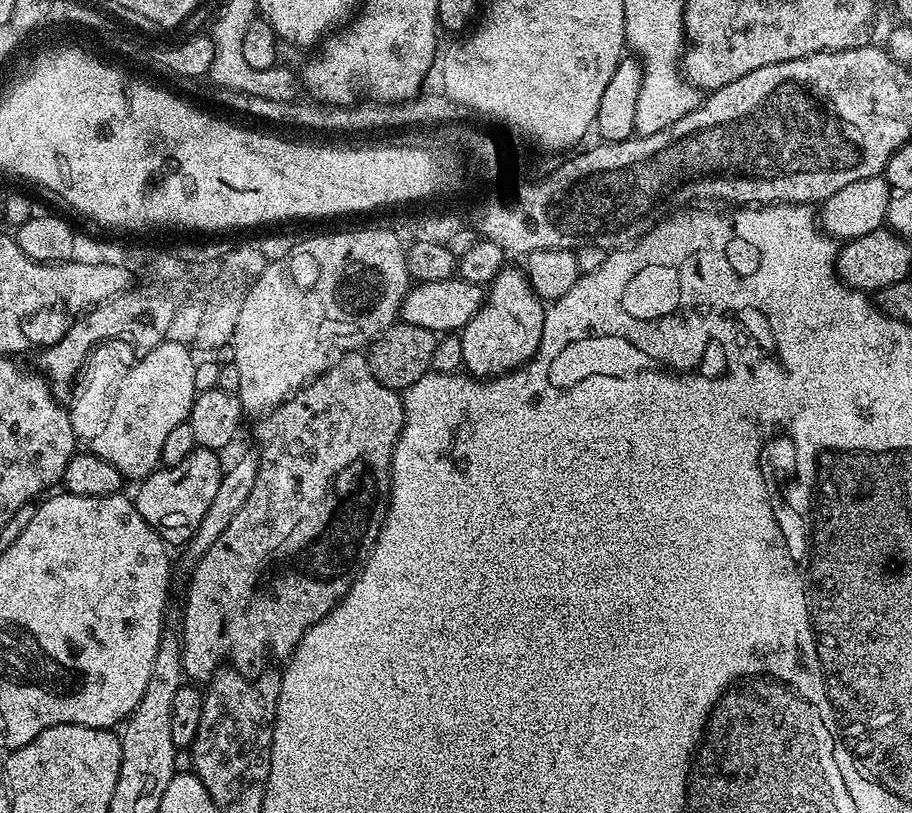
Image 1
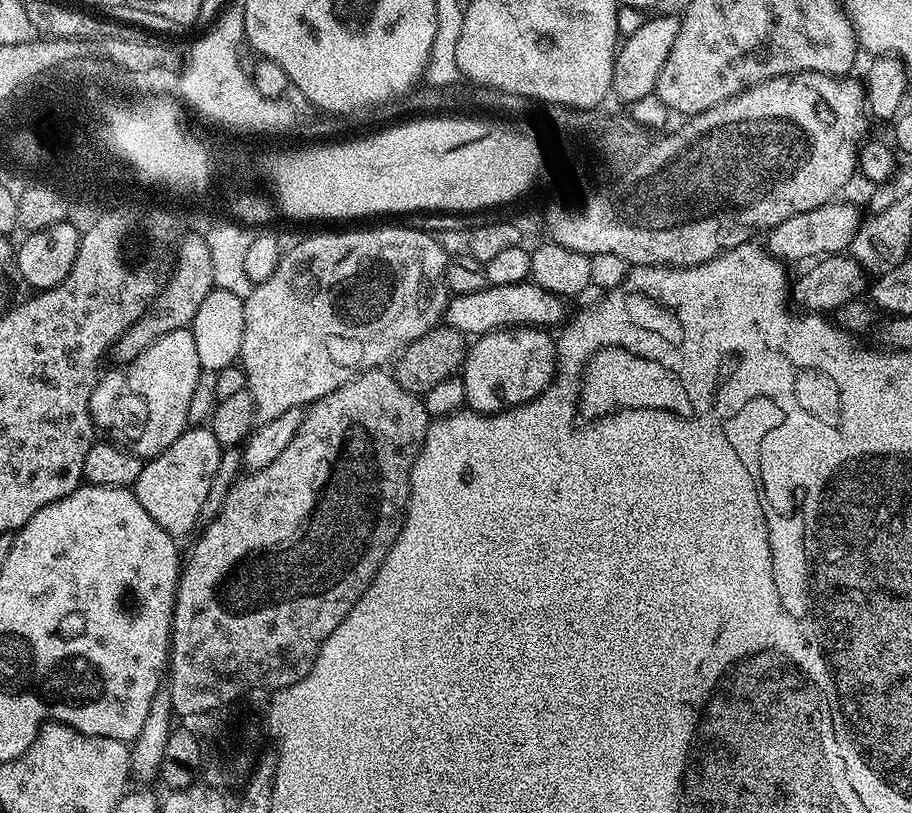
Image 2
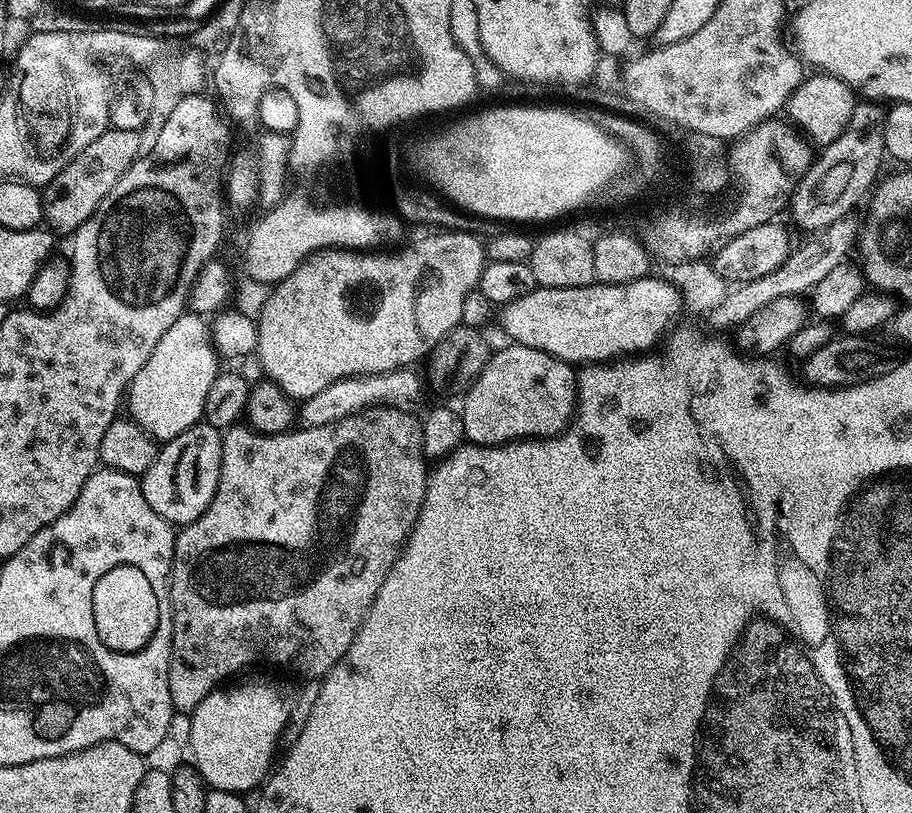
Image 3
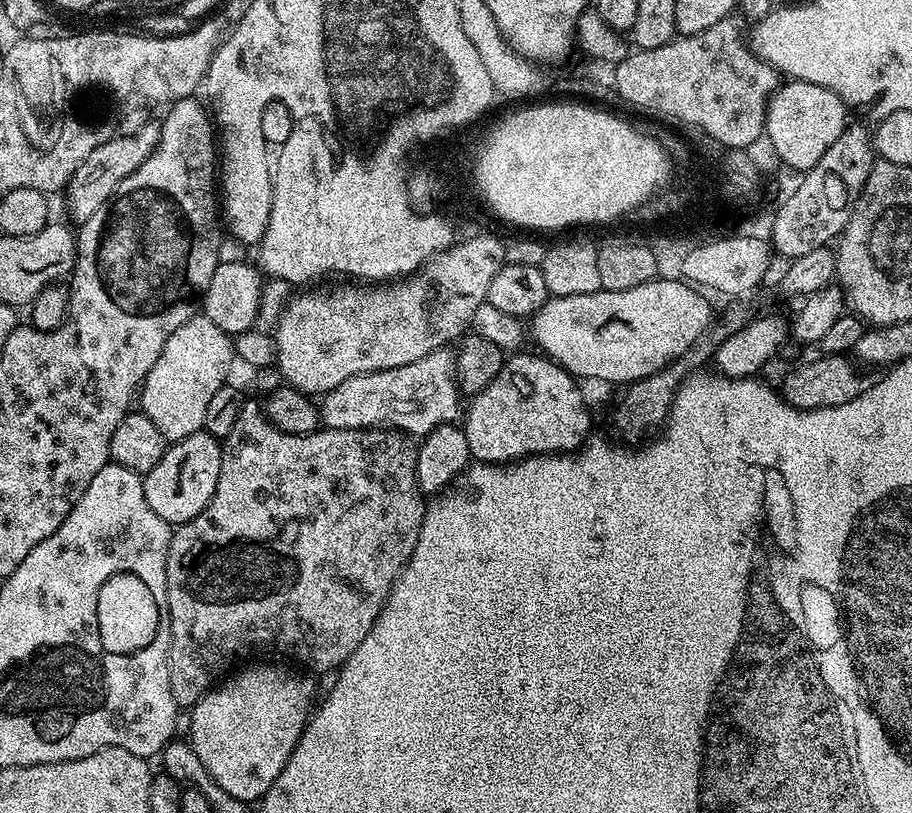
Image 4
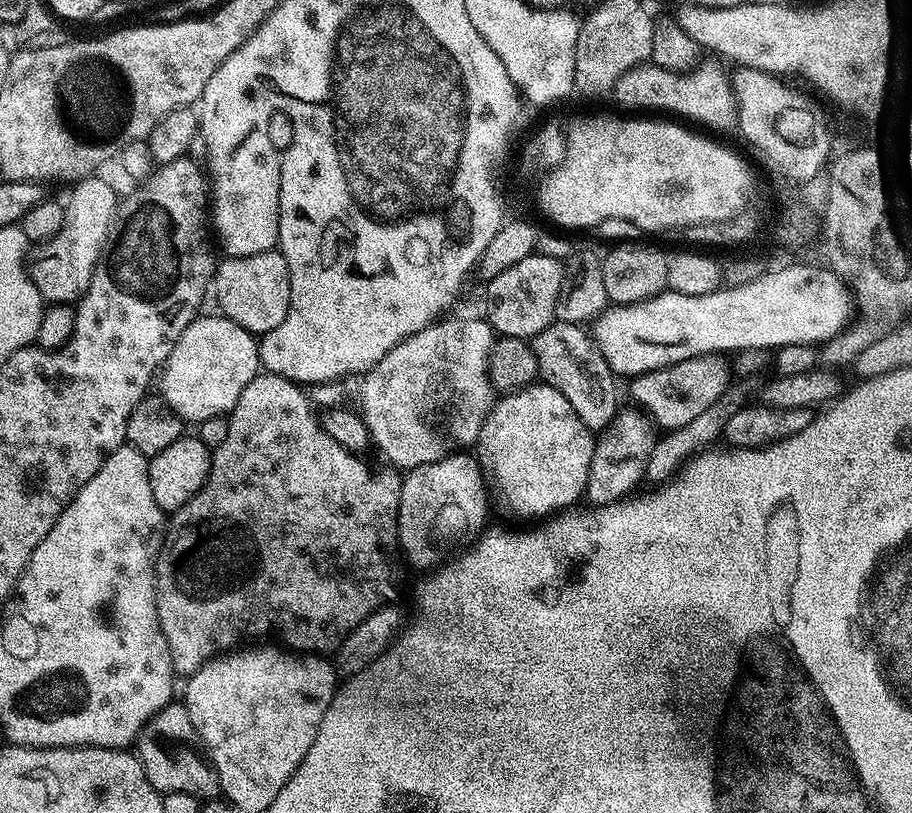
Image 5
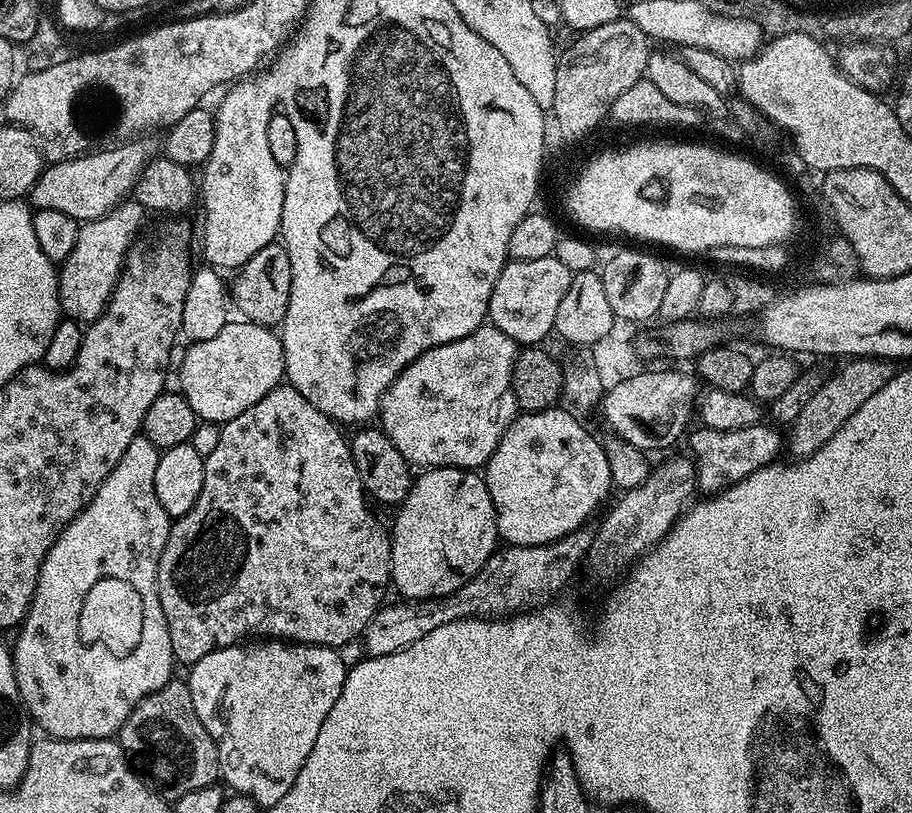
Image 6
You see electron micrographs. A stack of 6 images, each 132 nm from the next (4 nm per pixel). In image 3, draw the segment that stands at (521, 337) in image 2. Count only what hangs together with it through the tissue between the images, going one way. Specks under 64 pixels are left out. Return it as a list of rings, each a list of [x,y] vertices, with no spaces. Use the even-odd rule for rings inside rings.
[[[512,342],[509,348],[496,348],[486,362],[482,374],[463,393],[465,437],[473,444],[511,444],[525,438],[558,436],[568,427],[576,411],[578,372],[565,360],[554,358],[542,350]]]

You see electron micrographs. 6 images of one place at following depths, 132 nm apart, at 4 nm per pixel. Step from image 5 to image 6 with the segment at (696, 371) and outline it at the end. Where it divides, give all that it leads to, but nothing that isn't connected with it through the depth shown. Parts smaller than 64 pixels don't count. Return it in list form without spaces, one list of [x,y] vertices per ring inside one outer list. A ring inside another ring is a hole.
[[[637,371],[636,375],[607,389],[598,405],[598,412],[604,415],[604,424],[607,431],[613,436],[620,436],[634,447],[643,450],[650,448],[668,448],[676,439],[683,437],[689,431],[688,419],[693,419],[694,409],[698,404],[698,380],[695,375],[687,376],[684,372],[644,372]]]

